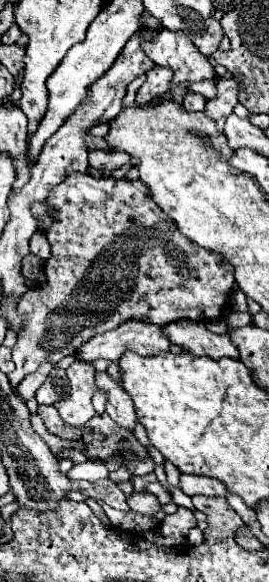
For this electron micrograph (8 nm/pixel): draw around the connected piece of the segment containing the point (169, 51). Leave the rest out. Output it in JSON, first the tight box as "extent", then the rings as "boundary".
{"extent":[141,28,215,84],"boundary":[[[161,28],[153,38],[149,40],[141,40],[141,48],[143,52],[159,66],[165,66],[165,68],[171,68],[173,70],[173,80],[171,84],[179,84],[183,80],[187,82],[199,82],[199,80],[215,80],[215,70],[213,66],[207,62],[207,58],[193,46],[193,42],[189,42],[187,34],[185,32],[171,32],[171,30],[165,30]]]}

